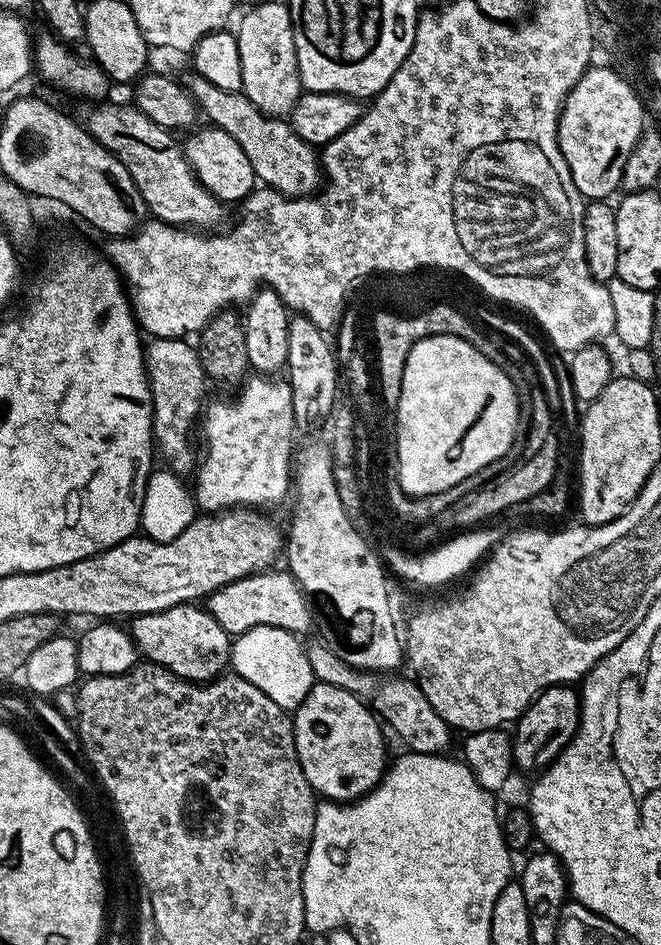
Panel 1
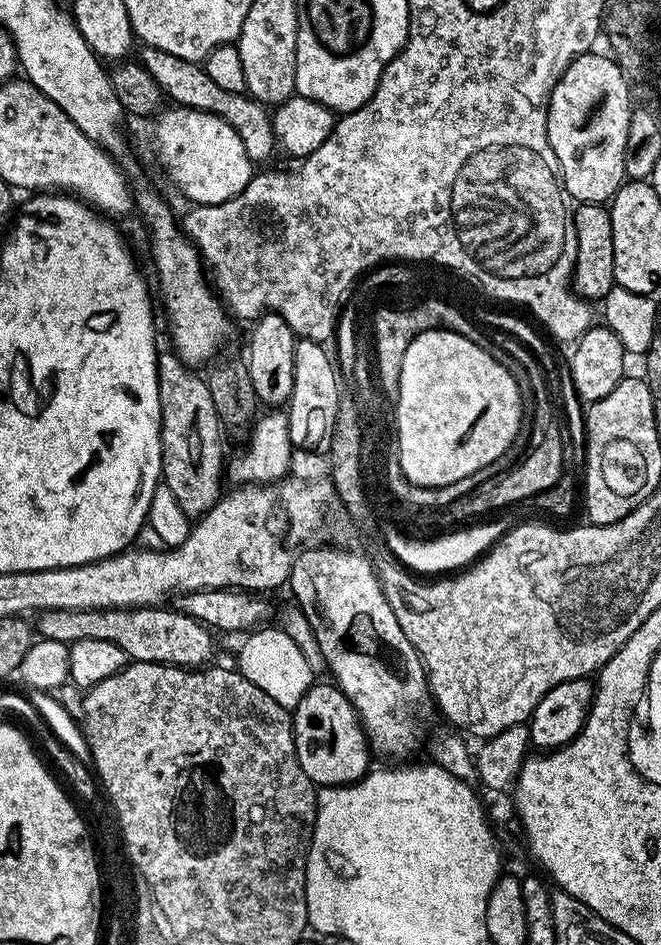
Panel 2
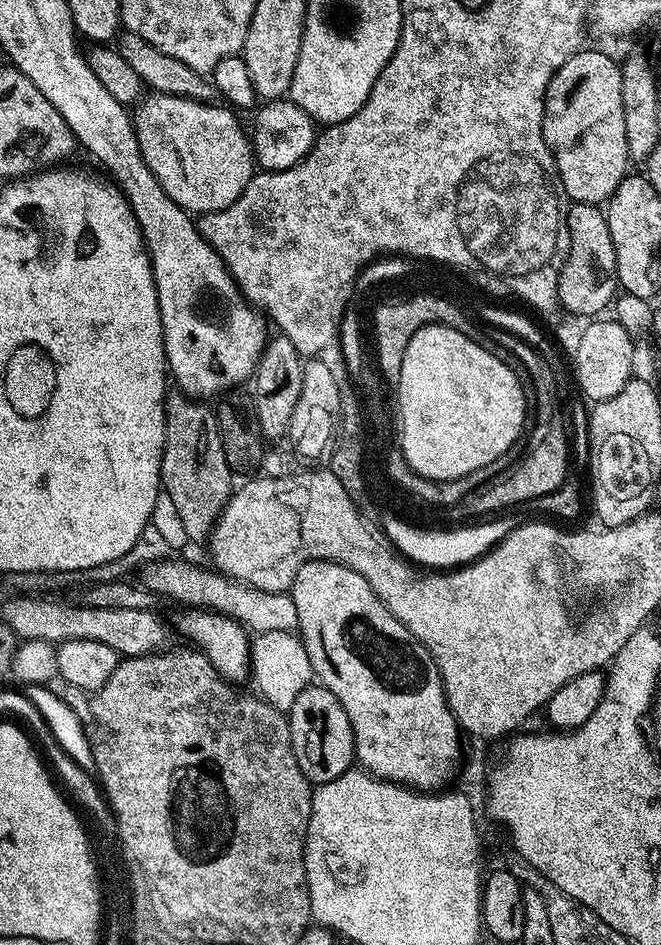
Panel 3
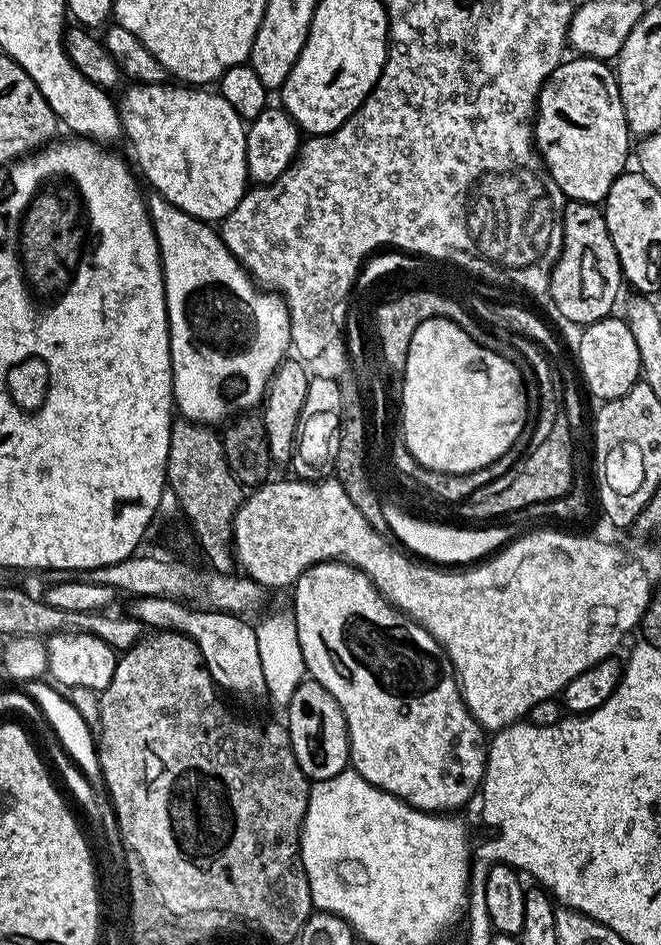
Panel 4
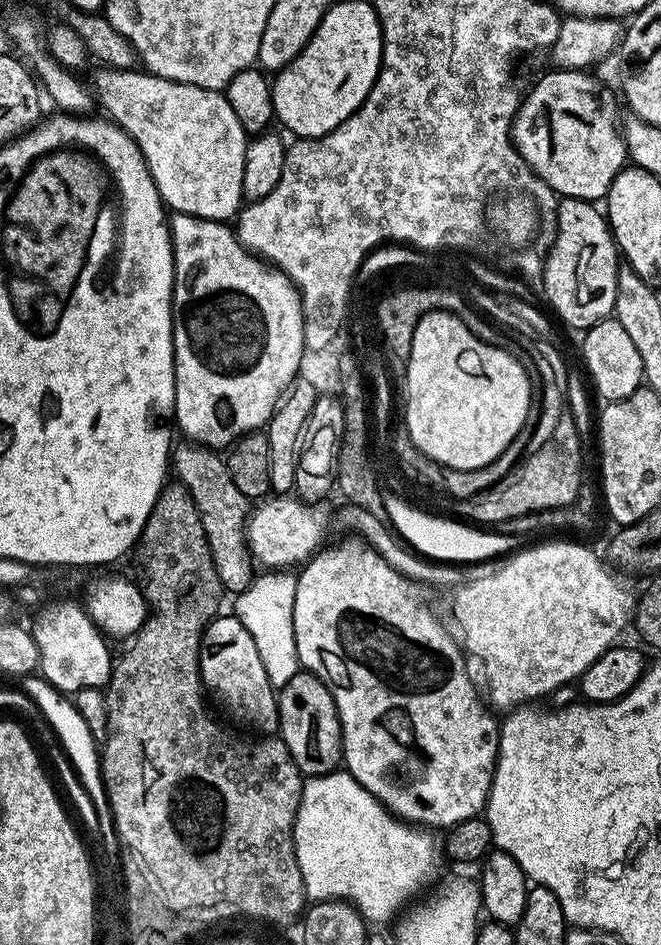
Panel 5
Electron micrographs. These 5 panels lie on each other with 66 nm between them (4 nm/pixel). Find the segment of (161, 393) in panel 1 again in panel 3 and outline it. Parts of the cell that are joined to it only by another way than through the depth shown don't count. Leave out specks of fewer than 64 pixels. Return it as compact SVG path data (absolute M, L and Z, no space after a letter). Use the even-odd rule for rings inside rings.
M179 390L169 391L164 402L164 453L160 459L160 486L163 492L170 494L170 502L174 502L178 518L182 518L182 526L192 542L204 542L211 537L212 528L234 491L234 473L228 467L226 454L222 450L220 423L216 420L215 411L204 404L207 403L193 402Z

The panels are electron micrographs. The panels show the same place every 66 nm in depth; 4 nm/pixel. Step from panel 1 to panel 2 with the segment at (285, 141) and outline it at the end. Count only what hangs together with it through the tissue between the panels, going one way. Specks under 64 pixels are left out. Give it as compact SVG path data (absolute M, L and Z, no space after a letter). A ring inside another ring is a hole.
M147 46L139 49L139 63L144 65L146 71L158 82L158 86L164 91L165 97L173 105L182 108L193 108L220 116L230 126L234 126L234 134L242 138L242 146L246 146L246 154L254 162L268 160L272 151L277 151L276 135L272 129L272 117L269 109L259 100L252 99L244 92L231 92L222 90L210 74L206 74L203 63L195 64L186 62L186 58L178 58L174 54L166 54L166 50L158 50Z

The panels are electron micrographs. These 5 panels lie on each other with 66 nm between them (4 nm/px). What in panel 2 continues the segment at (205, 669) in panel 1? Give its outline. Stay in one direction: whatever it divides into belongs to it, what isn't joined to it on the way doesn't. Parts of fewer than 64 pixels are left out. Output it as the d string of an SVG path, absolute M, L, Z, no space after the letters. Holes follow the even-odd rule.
M169 606L46 610L35 617L34 628L43 639L69 646L83 640L114 642L114 646L118 646L129 661L141 664L173 664L196 670L213 661L211 629Z

